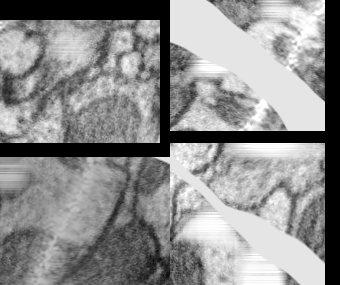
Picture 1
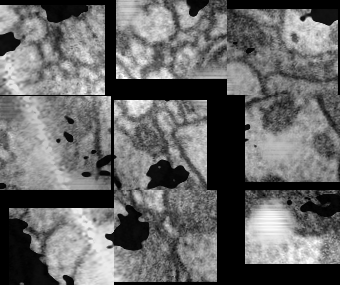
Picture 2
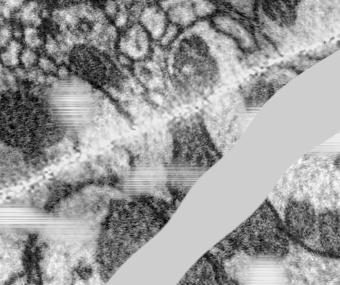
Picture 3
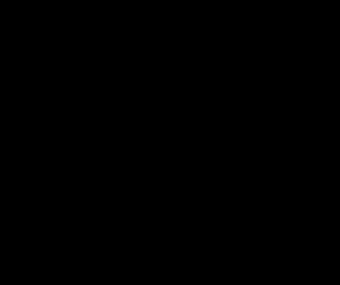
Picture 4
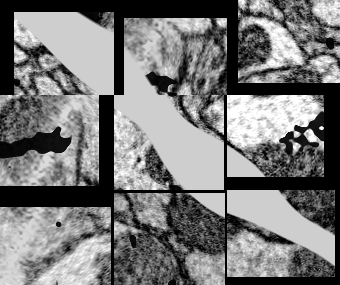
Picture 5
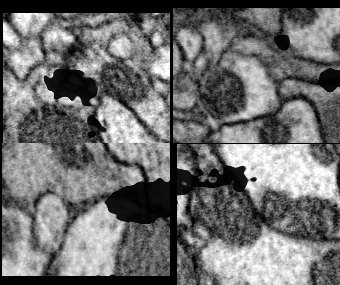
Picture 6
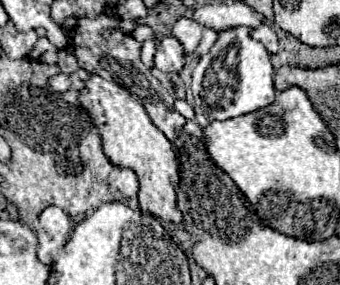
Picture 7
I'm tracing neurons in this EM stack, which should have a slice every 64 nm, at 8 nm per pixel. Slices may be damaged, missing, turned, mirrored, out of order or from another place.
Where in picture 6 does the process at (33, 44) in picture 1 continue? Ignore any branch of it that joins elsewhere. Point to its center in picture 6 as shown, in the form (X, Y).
(165, 63)

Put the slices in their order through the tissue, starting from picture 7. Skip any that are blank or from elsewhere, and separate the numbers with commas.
7, 3, 6, 5, 2, 1

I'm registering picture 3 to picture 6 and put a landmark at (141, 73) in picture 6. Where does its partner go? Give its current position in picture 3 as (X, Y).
(108, 53)

